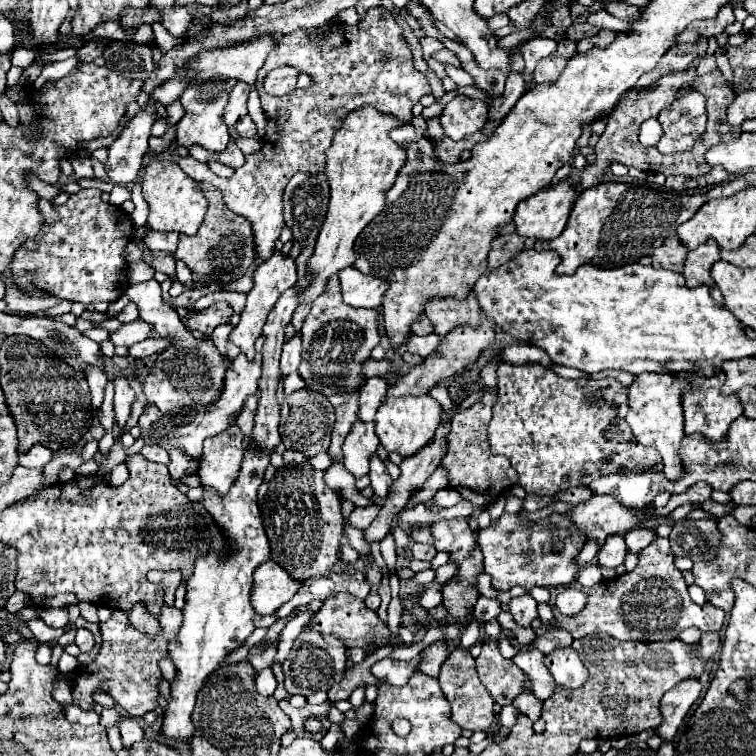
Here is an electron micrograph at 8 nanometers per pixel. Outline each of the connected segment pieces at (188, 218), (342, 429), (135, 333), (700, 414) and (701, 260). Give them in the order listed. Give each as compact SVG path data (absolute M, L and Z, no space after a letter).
M150 158L150 164L144 170L142 194L148 204L148 226L152 230L178 232L188 236L196 234L206 212L206 198L202 198L202 192L196 190L196 182L188 178L174 162L164 158Z
M358 392L354 394L334 394L328 398L330 404L334 406L334 414L336 414L336 422L332 428L332 442L328 446L328 454L332 456L332 462L342 462L342 444L344 438L348 436L348 432L352 430L356 418L356 410L358 410Z
M138 318L138 320L130 322L130 324L124 324L120 330L112 332L110 334L110 342L114 346L126 346L126 348L130 348L132 344L146 340L150 336L150 332L152 332L152 326L146 324L146 322L142 322Z
M686 372L688 380L692 382L692 392L688 392L682 400L682 406L684 406L684 428L686 428L686 434L700 434L704 436L708 442L722 442L728 434L728 428L730 424L744 412L742 410L742 404L738 402L738 396L730 394L730 396L722 396L720 394L720 388L724 386L724 376L722 372L712 376L712 378L706 378L702 374L694 374L694 372Z
M704 242L698 250L690 250L684 266L684 278L688 288L710 286L714 288L714 280L710 276L712 266L720 260L720 248L716 242Z

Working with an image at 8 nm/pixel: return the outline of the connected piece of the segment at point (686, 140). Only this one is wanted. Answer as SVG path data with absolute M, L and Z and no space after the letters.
M690 92L686 98L666 106L658 120L662 124L663 135L658 142L662 154L686 152L706 130L706 108L704 96L700 92Z

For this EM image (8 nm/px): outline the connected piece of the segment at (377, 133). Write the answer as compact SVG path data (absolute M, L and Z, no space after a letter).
M364 106L362 110L350 114L346 122L336 130L332 146L326 150L330 204L314 244L314 254L310 256L306 268L310 270L308 274L312 276L312 280L304 290L298 290L300 302L314 302L320 294L326 292L326 282L330 276L354 264L354 242L358 234L374 216L382 212L386 190L394 184L398 170L406 162L406 152L394 140L388 138L388 132L398 126L404 124L396 118L390 118L388 114Z

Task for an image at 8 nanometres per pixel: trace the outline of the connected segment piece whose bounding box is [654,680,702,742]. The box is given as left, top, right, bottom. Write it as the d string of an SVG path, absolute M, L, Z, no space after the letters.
M686 680L662 696L660 700L662 722L658 728L654 728L654 732L662 738L662 742L670 742L676 736L684 716L688 714L690 706L698 700L700 692L702 692L702 686L698 680Z

